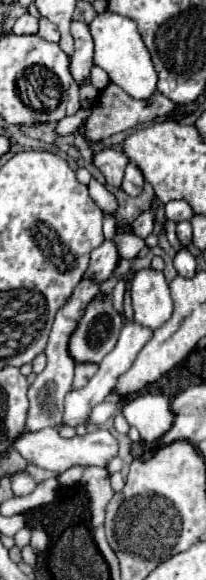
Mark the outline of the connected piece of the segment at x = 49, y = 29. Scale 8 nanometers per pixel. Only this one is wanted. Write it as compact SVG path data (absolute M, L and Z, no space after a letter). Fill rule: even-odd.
M40 18L38 36L42 36L42 38L48 40L48 42L58 42L58 40L60 40L60 32L58 32L56 24L52 24L52 22L46 20L46 18Z

